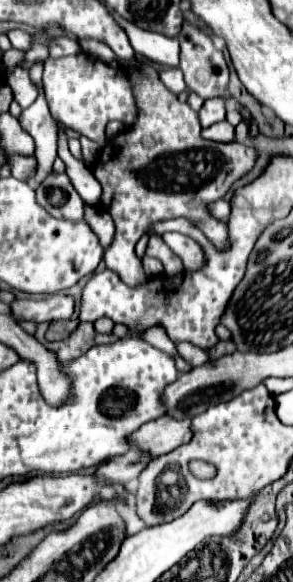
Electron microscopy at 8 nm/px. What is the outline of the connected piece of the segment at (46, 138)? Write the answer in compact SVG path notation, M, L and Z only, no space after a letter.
M35 62L29 72L31 72L31 80L37 82L39 98L21 112L19 124L35 140L35 158L39 162L39 170L31 184L39 186L42 184L43 178L47 176L47 172L53 168L53 162L57 158L57 126L55 126L55 120L45 102L42 85L43 64Z

